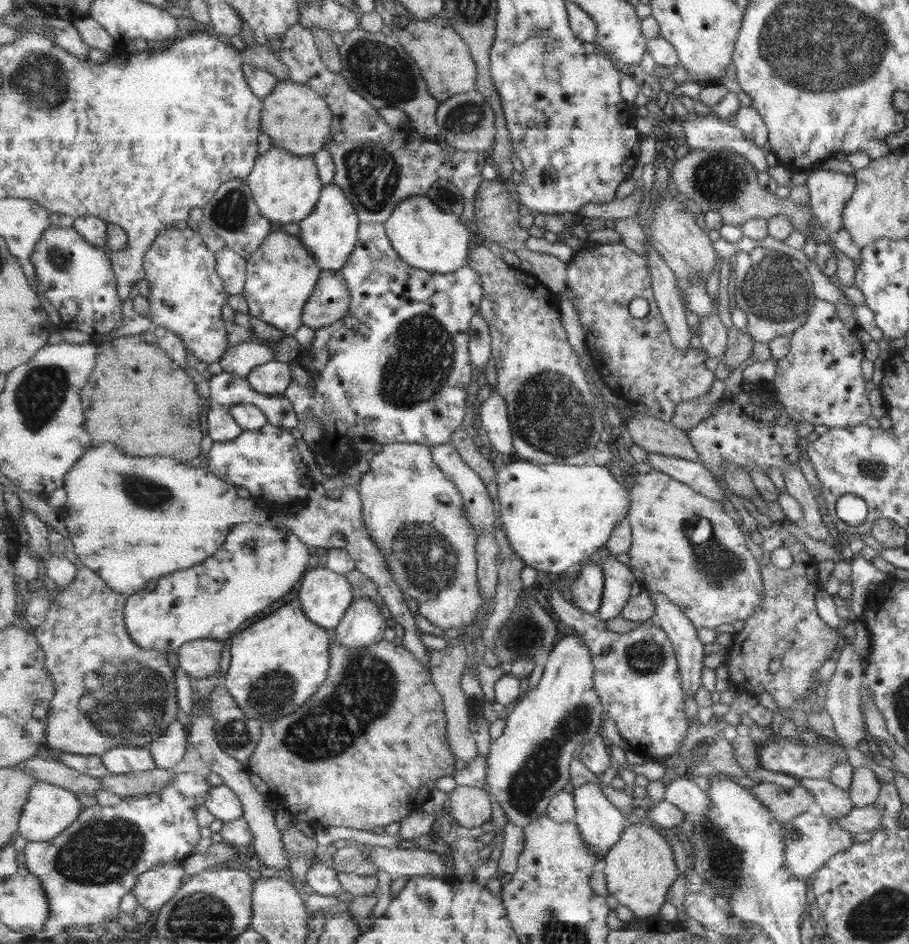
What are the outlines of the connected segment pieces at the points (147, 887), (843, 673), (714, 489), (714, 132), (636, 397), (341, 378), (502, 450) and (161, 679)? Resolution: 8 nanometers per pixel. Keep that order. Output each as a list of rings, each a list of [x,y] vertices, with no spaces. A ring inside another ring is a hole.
[[[161,864],[143,873],[133,890],[138,898],[140,912],[146,918],[148,913],[155,910],[159,914],[187,879],[187,872],[178,864]]]
[[[850,640],[845,642],[846,645],[834,655],[835,672],[832,673],[826,682],[823,708],[826,710],[828,723],[832,723],[835,735],[837,735],[841,744],[847,746],[847,748],[855,748],[859,741],[868,739],[859,704],[859,688],[863,684],[864,669],[861,668],[861,658],[852,650]]]
[[[647,452],[647,454],[646,463],[649,463],[653,470],[669,473],[669,476],[688,484],[701,496],[707,496],[722,504],[724,494],[721,484],[700,462],[653,452]]]
[[[689,114],[689,119],[681,121],[685,141],[692,149],[727,149],[744,158],[759,175],[767,169],[766,148],[753,145],[743,138],[735,126],[715,115],[697,116]]]
[[[622,243],[585,244],[568,263],[567,282],[576,294],[587,354],[593,356],[594,366],[603,374],[607,387],[624,402],[644,404],[651,415],[671,421],[678,404],[711,390],[715,373],[705,367],[707,356],[703,350],[691,347],[685,352],[674,345],[645,262]],[[639,297],[649,302],[648,314],[640,319],[629,312],[631,300]]]
[[[361,223],[360,240],[353,254],[349,257],[348,263],[342,268],[345,280],[348,282],[349,292],[352,296],[349,315],[357,318],[359,324],[354,329],[346,329],[341,320],[333,324],[333,327],[316,329],[316,337],[312,340],[310,350],[304,350],[295,363],[303,367],[309,380],[307,384],[299,386],[292,381],[288,391],[283,393],[293,404],[301,422],[307,418],[317,417],[322,420],[324,428],[324,439],[327,452],[335,452],[333,464],[343,472],[343,468],[349,468],[349,449],[350,438],[360,436],[364,439],[373,439],[374,441],[384,443],[421,443],[427,445],[452,444],[452,436],[461,426],[467,416],[467,398],[469,398],[469,386],[473,384],[472,356],[470,355],[469,341],[471,340],[471,328],[473,317],[479,312],[482,300],[484,299],[484,288],[480,274],[469,265],[461,267],[457,272],[440,273],[429,272],[409,264],[403,260],[402,256],[393,248],[391,240],[388,238],[388,232],[383,223]]]
[[[491,392],[488,399],[481,403],[478,425],[486,431],[492,446],[506,460],[513,458],[513,431],[508,404],[501,394]]]
[[[77,559],[75,564],[78,568],[77,576],[69,585],[59,587],[55,596],[49,597],[51,607],[47,611],[47,620],[41,626],[37,626],[37,632],[34,632],[37,640],[41,640],[40,646],[45,648],[45,664],[49,672],[53,672],[52,677],[57,680],[56,695],[49,710],[46,747],[54,749],[56,753],[98,757],[117,745],[149,747],[154,740],[165,736],[165,732],[177,720],[179,707],[175,671],[167,662],[167,653],[141,649],[129,635],[125,622],[128,597],[109,588],[109,584],[98,572],[85,566],[80,560]]]

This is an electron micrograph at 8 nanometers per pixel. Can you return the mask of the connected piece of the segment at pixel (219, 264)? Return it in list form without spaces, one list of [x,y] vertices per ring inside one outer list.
[[[224,247],[216,254],[216,269],[223,280],[226,291],[230,295],[241,295],[246,285],[246,258]]]

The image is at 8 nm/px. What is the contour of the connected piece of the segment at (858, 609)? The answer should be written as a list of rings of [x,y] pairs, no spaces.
[[[861,556],[852,557],[849,561],[849,585],[853,590],[849,606],[854,619],[859,619],[865,604],[868,603],[869,586],[873,583],[882,583],[887,578],[887,573],[877,570],[873,564]]]

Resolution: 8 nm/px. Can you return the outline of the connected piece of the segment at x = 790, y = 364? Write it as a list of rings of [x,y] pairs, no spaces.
[[[814,299],[805,322],[789,337],[787,354],[776,360],[771,380],[785,414],[796,423],[809,422],[818,430],[865,423],[871,416],[871,407],[859,367],[864,348],[854,337],[853,330],[845,328],[838,319],[835,305]]]

